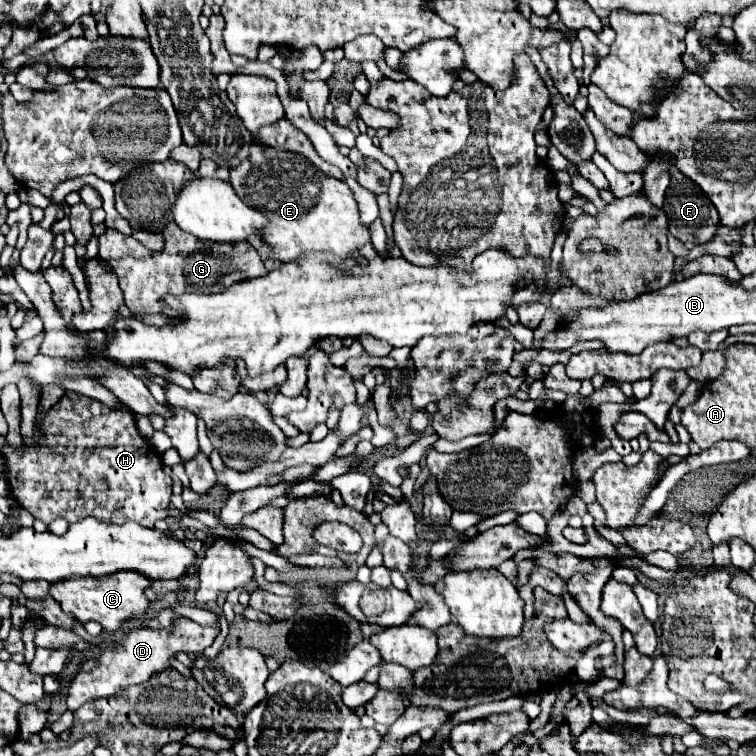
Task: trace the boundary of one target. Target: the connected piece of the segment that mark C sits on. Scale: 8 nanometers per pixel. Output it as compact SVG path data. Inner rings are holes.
M122 570L118 574L110 574L108 578L70 578L70 582L54 582L50 584L50 596L58 600L64 612L78 618L82 624L88 620L100 622L104 630L114 632L130 618L144 618L148 612L150 600L146 598L144 590L150 584L148 578L142 574L130 574Z

